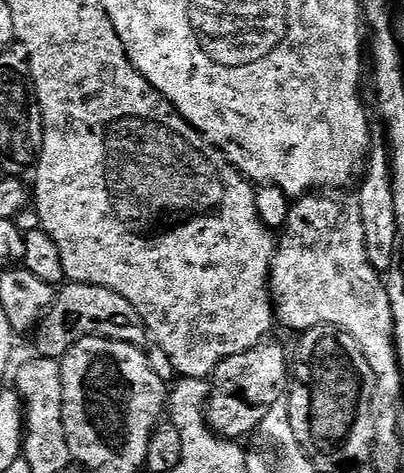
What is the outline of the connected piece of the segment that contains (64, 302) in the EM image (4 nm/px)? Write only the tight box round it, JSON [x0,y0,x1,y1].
[36,282,150,361]

